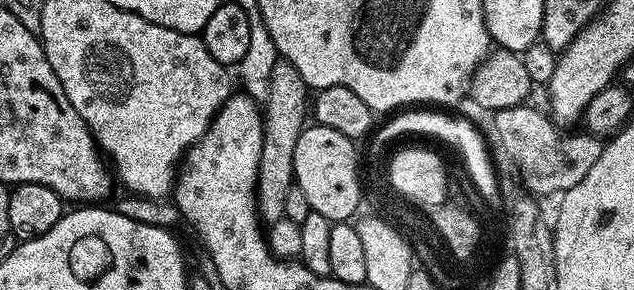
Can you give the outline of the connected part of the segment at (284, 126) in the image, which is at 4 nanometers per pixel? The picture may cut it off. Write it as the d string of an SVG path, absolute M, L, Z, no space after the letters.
M283 59L275 62L272 75L269 76L269 92L263 99L262 152L256 190L256 206L264 223L270 224L283 218L285 199L289 194L289 188L294 185L293 152L296 151L301 132L307 126L305 116L307 114L308 117L309 114L308 104L309 88L297 68Z

